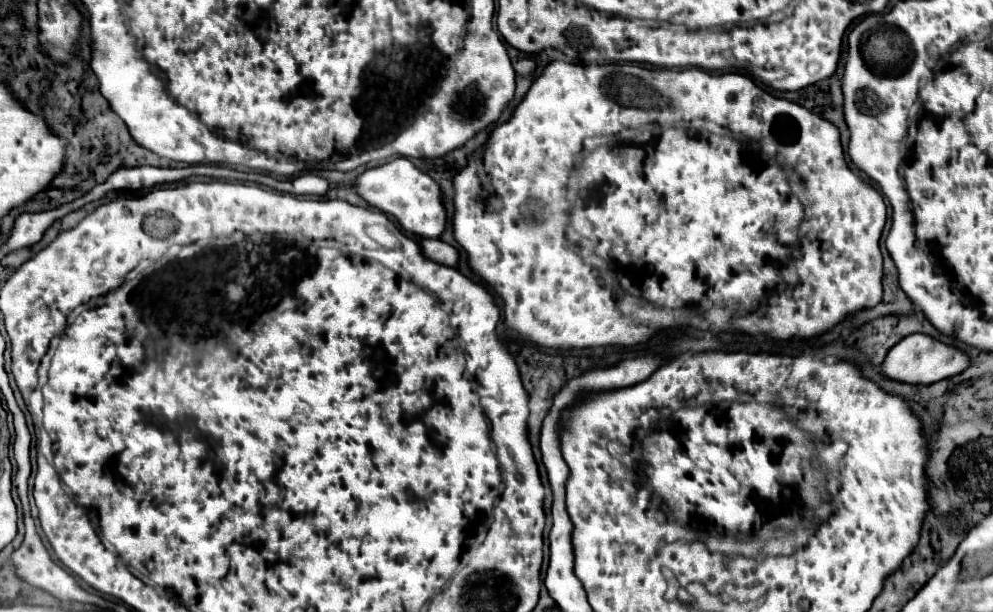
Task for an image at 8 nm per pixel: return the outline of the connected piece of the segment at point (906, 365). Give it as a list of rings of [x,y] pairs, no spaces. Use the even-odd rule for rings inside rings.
[[[911,335],[911,337],[905,337],[903,341],[899,341],[887,355],[881,371],[891,377],[891,379],[897,379],[897,381],[903,381],[903,383],[923,383],[923,385],[929,385],[929,383],[935,383],[935,381],[941,381],[941,379],[947,379],[947,377],[955,377],[959,373],[963,373],[963,369],[967,369],[967,365],[971,365],[971,359],[965,351],[957,349],[957,347],[951,347],[951,345],[945,345],[929,335]]]

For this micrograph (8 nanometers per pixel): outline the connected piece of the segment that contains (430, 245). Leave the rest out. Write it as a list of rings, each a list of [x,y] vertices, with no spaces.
[[[423,239],[421,247],[423,247],[425,255],[437,263],[443,263],[449,267],[457,267],[457,263],[459,263],[459,251],[449,243],[443,243],[439,239]]]

